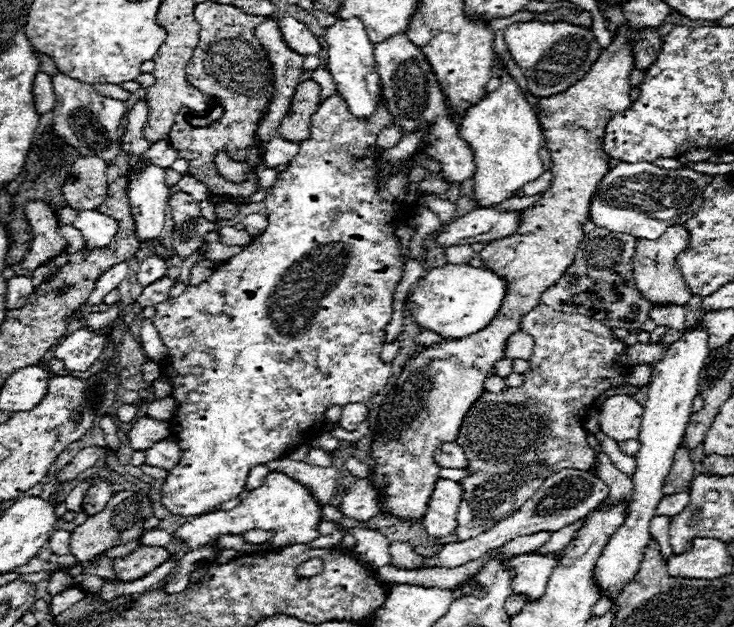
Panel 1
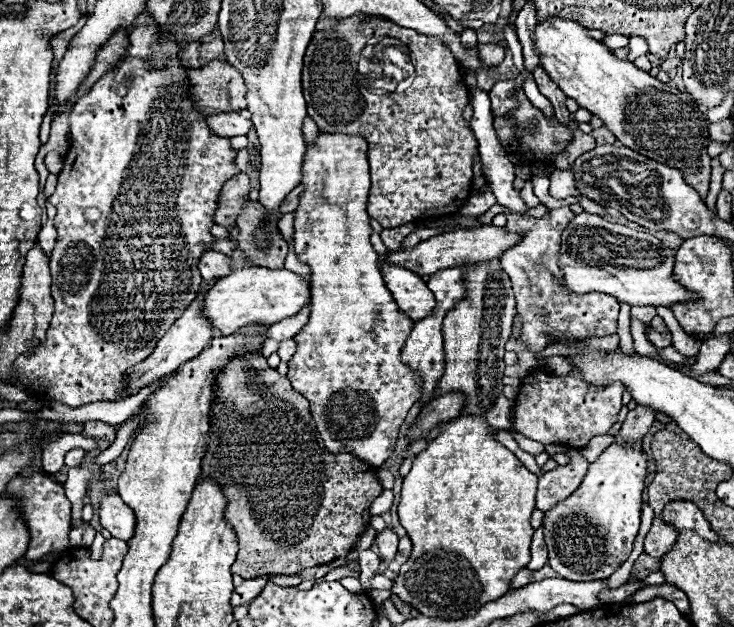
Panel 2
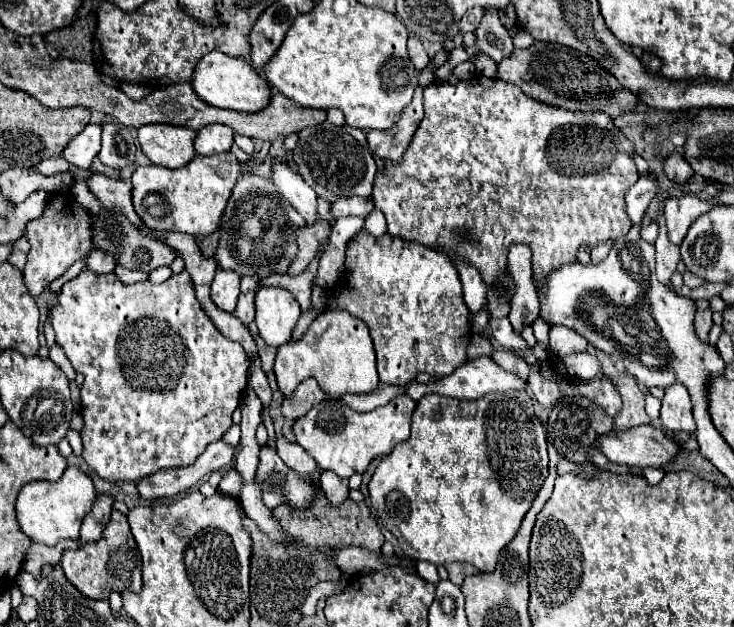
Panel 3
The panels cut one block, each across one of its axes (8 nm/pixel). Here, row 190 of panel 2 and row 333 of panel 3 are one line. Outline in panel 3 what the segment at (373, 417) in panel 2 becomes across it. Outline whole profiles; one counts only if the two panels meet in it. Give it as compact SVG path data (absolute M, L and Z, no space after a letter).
M326 310L318 314L298 342L288 342L278 348L274 374L284 396L290 396L306 378L316 378L320 388L332 398L372 392L378 386L378 372L366 324L346 310Z

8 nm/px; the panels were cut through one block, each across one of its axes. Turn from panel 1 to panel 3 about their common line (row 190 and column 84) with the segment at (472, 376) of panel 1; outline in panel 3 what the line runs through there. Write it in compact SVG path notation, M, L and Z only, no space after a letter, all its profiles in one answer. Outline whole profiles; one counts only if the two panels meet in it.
M118 510L112 512L110 522L106 524L102 538L98 542L90 542L78 550L64 550L60 566L64 568L66 578L88 598L108 600L110 592L140 592L142 588L142 560L136 548L134 536L130 532L128 520Z

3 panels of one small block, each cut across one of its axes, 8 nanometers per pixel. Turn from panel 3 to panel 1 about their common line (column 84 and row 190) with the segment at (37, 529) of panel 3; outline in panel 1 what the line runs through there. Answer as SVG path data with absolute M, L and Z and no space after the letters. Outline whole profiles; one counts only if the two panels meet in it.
M508 68L500 76L500 86L494 92L488 92L478 104L468 108L464 120L460 122L460 138L466 140L474 152L476 174L472 180L474 198L480 206L492 206L512 198L518 188L536 180L544 172L538 154L544 146L540 122L522 88L510 76Z

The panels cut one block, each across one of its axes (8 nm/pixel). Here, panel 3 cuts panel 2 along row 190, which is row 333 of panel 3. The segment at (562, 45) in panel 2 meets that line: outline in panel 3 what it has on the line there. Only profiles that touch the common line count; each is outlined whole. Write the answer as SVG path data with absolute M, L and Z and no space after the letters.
M698 310L694 318L694 327L697 336L700 336L702 340L708 340L708 330L713 325L712 310Z

